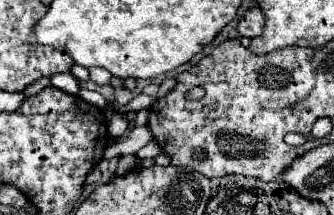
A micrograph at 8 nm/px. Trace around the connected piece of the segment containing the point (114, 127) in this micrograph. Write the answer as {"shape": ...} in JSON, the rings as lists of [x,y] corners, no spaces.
{"shape":[[[116,115],[116,117],[108,123],[108,129],[110,129],[110,135],[112,135],[112,137],[120,137],[120,135],[126,131],[126,127],[128,127],[128,121],[126,121],[124,115]]]}

